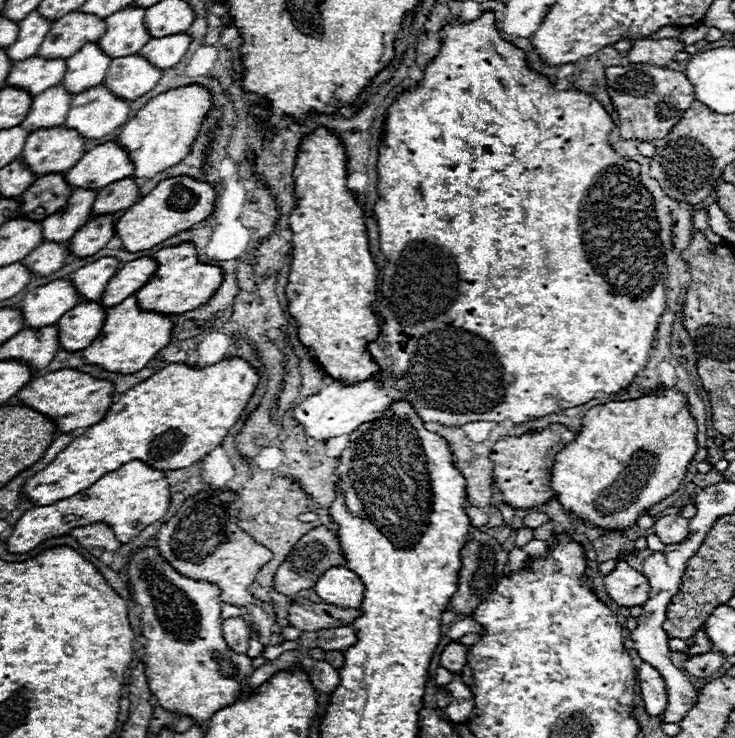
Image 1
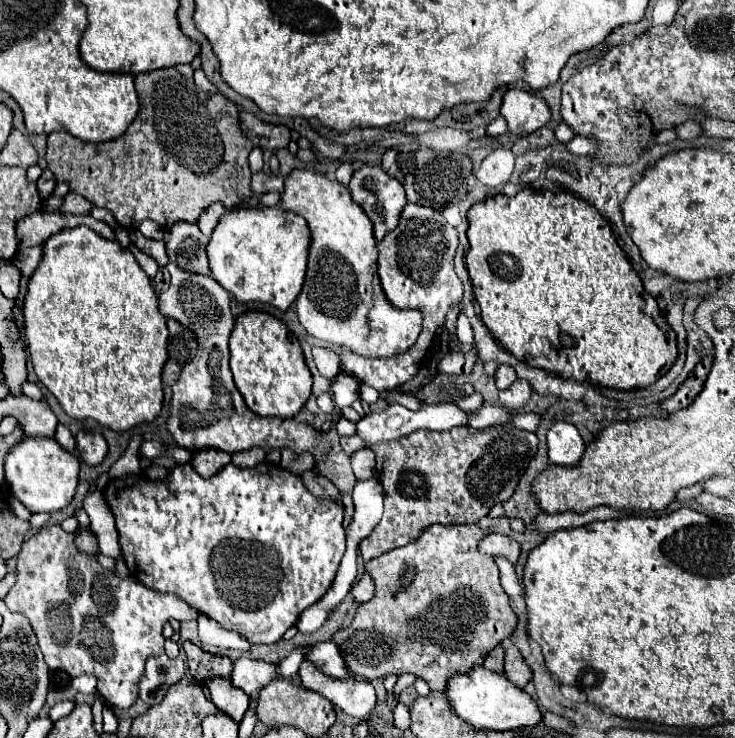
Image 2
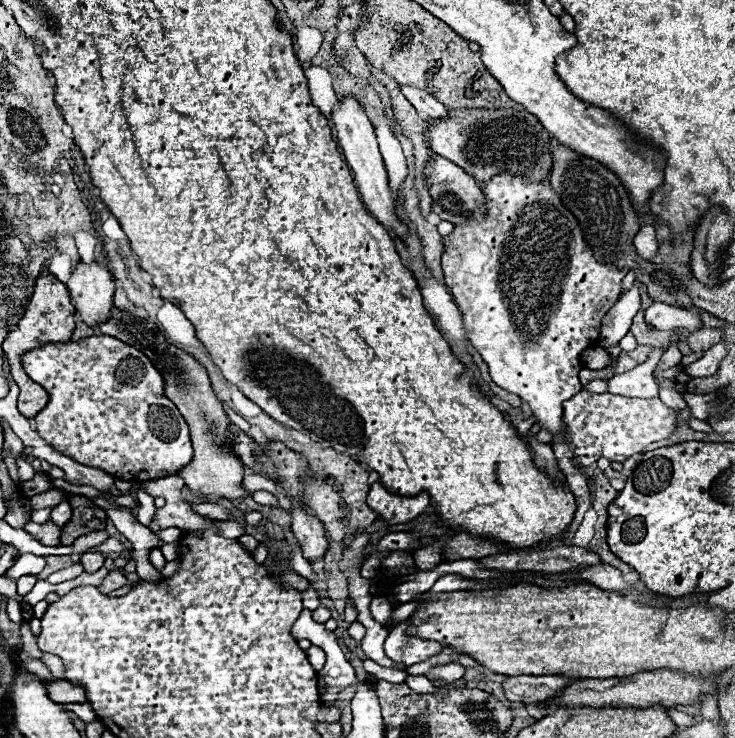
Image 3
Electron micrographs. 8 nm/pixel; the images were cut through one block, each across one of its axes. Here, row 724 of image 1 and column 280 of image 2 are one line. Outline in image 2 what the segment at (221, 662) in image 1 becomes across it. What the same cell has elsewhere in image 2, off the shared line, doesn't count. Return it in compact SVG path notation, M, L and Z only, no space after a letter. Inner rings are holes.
M294 170L286 178L286 188L282 192L280 206L300 214L308 222L312 232L306 280L296 300L296 314L304 330L322 342L348 348L350 352L364 358L398 356L406 352L416 342L422 330L422 312L394 308L384 296L378 276L378 250L372 234L372 222L368 220L364 210L360 210L360 206L352 200L348 186L330 180L328 176L318 174L314 170Z

